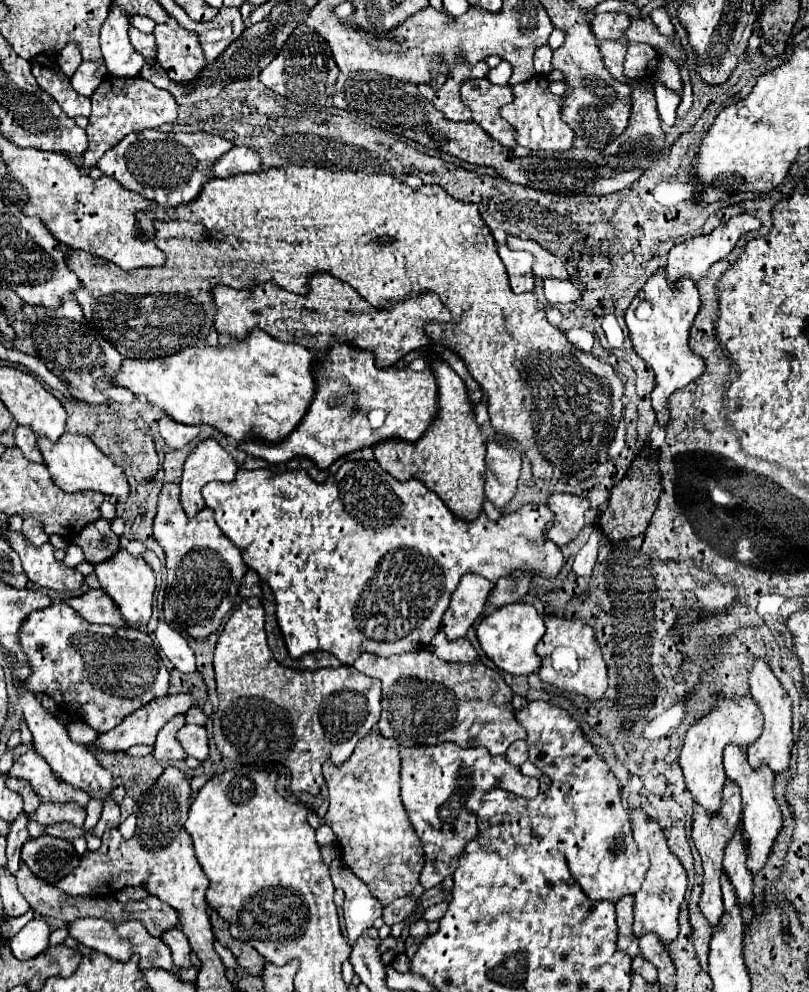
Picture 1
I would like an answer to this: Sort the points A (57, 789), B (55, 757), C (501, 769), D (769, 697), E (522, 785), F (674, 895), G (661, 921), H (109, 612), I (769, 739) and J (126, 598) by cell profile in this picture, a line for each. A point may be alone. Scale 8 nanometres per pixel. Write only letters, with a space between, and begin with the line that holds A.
A
B
C E
D I
F G
H
J

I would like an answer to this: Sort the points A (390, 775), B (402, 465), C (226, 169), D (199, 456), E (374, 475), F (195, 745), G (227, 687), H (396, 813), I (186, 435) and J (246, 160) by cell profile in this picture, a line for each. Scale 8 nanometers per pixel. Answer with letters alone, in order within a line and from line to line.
A H
B
C J
D
E
F
G
I

